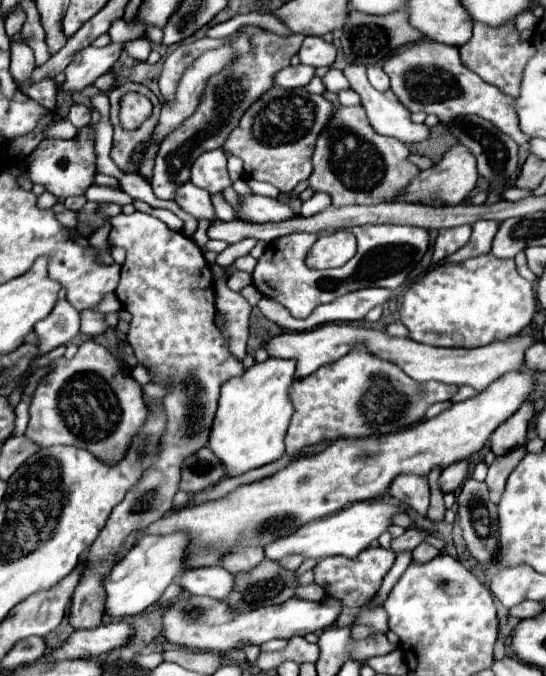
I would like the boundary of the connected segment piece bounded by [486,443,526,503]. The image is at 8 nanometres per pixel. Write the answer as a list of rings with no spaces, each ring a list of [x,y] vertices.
[[[526,443],[504,453],[504,455],[498,455],[496,461],[490,465],[488,469],[488,477],[486,477],[486,483],[490,487],[490,495],[492,495],[492,501],[498,503],[502,493],[504,493],[504,487],[506,487],[506,479],[510,475],[510,471],[522,461],[526,453]]]

